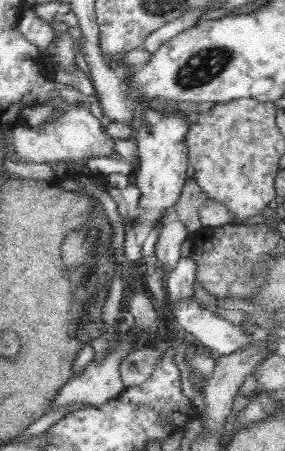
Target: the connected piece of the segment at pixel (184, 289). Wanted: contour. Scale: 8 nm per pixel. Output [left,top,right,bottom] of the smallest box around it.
[164,256,197,304]

